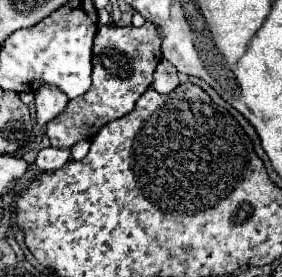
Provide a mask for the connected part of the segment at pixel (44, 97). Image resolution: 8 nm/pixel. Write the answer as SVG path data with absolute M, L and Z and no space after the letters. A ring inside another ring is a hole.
M41 86L35 90L35 104L37 104L37 124L45 126L49 120L55 118L55 114L63 112L69 98L59 92L55 86Z

